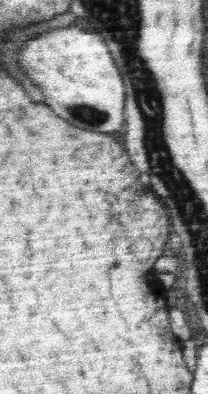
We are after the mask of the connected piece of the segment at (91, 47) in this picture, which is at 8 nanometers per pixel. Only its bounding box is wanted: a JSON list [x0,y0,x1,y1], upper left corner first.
[19,26,126,134]

